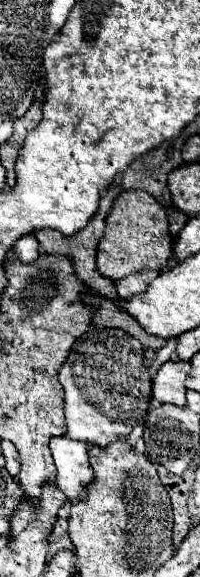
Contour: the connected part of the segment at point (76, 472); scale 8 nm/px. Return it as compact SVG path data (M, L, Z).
M55 437L49 443L51 455L57 467L57 487L67 495L67 499L85 499L85 487L93 481L87 443L73 441L63 437Z

